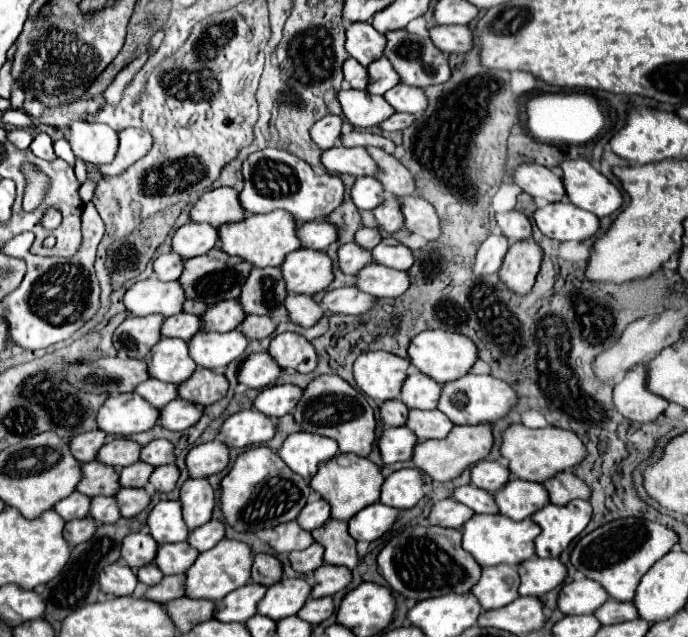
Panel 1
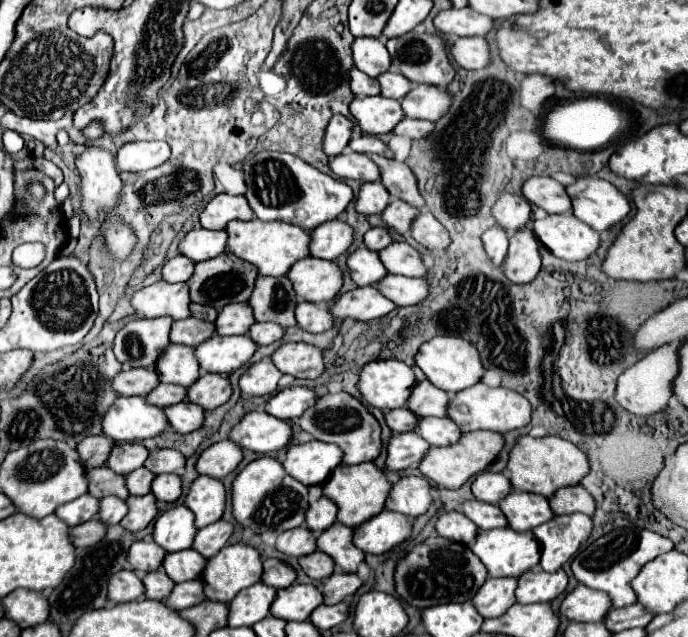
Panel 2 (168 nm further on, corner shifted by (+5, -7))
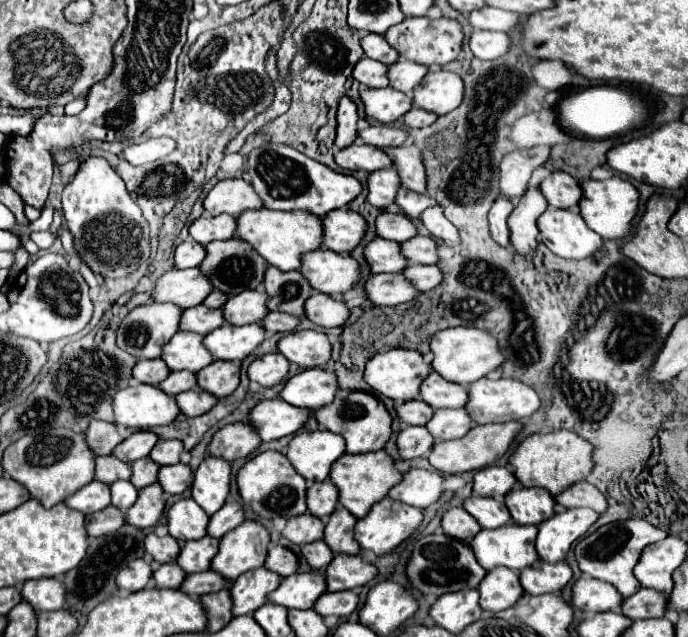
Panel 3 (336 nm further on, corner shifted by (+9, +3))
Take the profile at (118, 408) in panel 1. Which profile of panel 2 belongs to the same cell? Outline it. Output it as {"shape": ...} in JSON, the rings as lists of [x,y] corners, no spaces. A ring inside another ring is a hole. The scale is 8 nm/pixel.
{"shape":[[[119,396],[103,416],[103,434],[115,442],[153,438],[167,428],[163,408],[155,408],[141,396]]]}

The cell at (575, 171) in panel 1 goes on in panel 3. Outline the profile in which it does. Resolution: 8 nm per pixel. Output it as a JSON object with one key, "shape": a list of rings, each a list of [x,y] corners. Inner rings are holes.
{"shape":[[[613,176],[609,180],[583,180],[581,182],[583,188],[583,198],[579,202],[581,208],[581,216],[587,222],[587,226],[601,234],[601,238],[605,240],[619,240],[625,238],[631,230],[631,220],[635,218],[637,210],[639,210],[639,192],[635,190],[635,186],[619,176]]]}

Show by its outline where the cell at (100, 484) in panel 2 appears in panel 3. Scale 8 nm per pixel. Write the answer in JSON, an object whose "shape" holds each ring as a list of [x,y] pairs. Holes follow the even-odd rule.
{"shape":[[[113,454],[111,456],[97,456],[95,462],[97,462],[95,480],[99,480],[99,482],[113,484],[115,480],[129,480],[131,478],[131,466],[121,462]]]}

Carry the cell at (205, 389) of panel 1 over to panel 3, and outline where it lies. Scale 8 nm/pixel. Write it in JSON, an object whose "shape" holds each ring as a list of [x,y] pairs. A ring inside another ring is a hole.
{"shape":[[[217,360],[207,368],[199,370],[197,380],[199,380],[199,388],[215,394],[217,398],[223,398],[229,396],[239,386],[239,374],[241,368],[235,362]]]}

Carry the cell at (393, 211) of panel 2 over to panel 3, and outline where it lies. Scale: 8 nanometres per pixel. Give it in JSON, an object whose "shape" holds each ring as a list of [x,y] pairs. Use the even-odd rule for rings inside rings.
{"shape":[[[399,188],[399,194],[397,194],[397,200],[395,200],[401,210],[409,216],[409,218],[419,218],[419,214],[429,208],[429,206],[435,206],[437,202],[427,196],[427,194],[417,194],[417,192],[411,192],[407,188]]]}

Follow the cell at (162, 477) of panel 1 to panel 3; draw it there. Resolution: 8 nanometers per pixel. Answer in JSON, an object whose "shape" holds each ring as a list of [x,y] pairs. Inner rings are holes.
{"shape":[[[187,464],[161,466],[159,484],[167,494],[183,494],[193,484],[193,472]]]}

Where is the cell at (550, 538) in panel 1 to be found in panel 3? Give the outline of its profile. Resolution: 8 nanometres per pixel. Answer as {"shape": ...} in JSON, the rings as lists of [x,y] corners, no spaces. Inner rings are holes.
{"shape":[[[569,508],[561,510],[547,522],[541,522],[537,536],[539,558],[549,564],[563,562],[573,542],[585,536],[587,530],[597,522],[597,518],[599,514],[591,508],[579,508],[579,510]]]}

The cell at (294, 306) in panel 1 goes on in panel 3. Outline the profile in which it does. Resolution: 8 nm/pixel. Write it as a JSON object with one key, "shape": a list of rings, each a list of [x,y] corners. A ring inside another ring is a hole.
{"shape":[[[315,292],[309,300],[307,300],[307,318],[323,328],[335,328],[335,326],[343,326],[347,322],[347,318],[351,316],[351,310],[347,308],[347,304],[339,298],[333,298],[329,294],[323,292]]]}

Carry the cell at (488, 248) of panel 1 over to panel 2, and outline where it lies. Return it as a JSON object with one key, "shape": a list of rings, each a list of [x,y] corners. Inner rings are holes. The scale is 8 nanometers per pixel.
{"shape":[[[493,226],[483,234],[483,246],[493,266],[501,266],[509,248],[509,236],[507,232],[503,232],[503,228]]]}

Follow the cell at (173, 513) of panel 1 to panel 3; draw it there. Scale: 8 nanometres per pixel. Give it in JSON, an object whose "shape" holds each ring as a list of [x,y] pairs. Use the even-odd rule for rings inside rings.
{"shape":[[[183,498],[169,508],[169,534],[179,542],[201,540],[207,534],[207,524],[207,512],[193,498]]]}

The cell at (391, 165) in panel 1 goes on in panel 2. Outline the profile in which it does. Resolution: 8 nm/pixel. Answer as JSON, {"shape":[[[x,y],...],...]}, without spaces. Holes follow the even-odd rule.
{"shape":[[[369,156],[381,172],[381,184],[387,188],[387,192],[391,196],[399,196],[399,200],[405,200],[407,204],[415,206],[415,208],[423,208],[425,200],[417,190],[417,180],[413,176],[413,172],[407,168],[407,164],[403,162],[395,162],[383,156]]]}

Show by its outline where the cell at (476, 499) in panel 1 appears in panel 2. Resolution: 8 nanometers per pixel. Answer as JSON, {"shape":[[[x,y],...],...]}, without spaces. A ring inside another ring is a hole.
{"shape":[[[467,500],[463,504],[463,514],[473,520],[481,530],[491,530],[491,528],[501,528],[501,526],[507,526],[507,520],[505,520],[505,514],[497,508],[497,506],[491,506],[487,502],[479,502],[479,500]]]}

